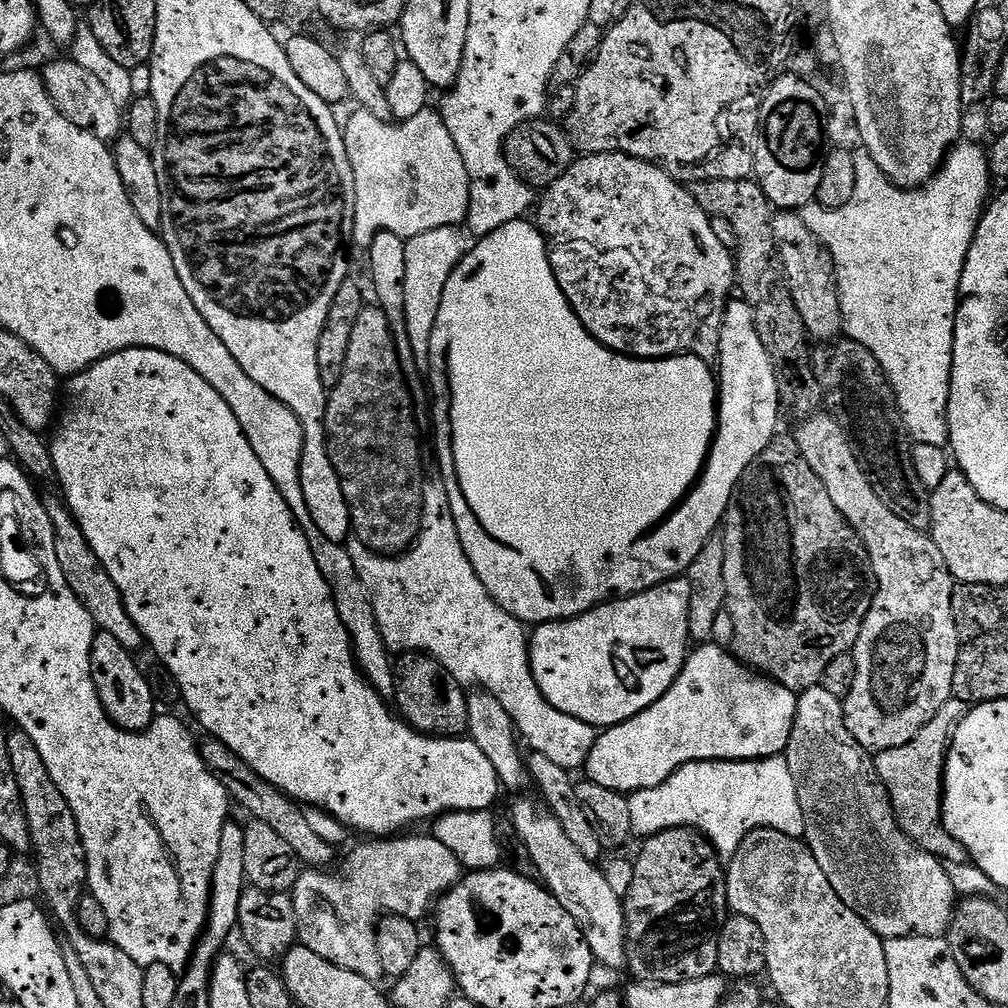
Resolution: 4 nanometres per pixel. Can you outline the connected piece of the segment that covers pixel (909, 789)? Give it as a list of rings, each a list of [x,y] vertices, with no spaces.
[[[955,698],[946,702],[906,746],[875,753],[876,773],[890,794],[898,826],[919,848],[934,854],[945,865],[969,863],[968,851],[958,838],[954,838],[944,825],[944,760],[948,757],[948,745],[952,732],[966,711],[966,705]]]

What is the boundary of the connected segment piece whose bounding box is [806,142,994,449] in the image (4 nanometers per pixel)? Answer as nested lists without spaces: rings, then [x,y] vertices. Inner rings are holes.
[[[957,143],[945,156],[936,175],[918,188],[899,188],[892,184],[868,152],[857,151],[854,174],[858,174],[858,182],[854,186],[854,198],[841,208],[824,208],[813,202],[806,209],[810,230],[832,255],[847,339],[866,346],[878,359],[894,390],[909,437],[915,443],[942,449],[949,447],[948,399],[960,279],[980,217],[990,200],[988,191],[994,183],[988,152],[976,144],[964,143]]]

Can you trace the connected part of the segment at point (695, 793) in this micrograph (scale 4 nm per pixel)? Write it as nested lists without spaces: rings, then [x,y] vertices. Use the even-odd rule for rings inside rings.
[[[783,755],[758,760],[691,761],[670,774],[661,785],[631,793],[628,805],[632,830],[637,837],[647,838],[671,828],[694,828],[707,836],[721,858],[732,857],[738,846],[742,846],[746,834],[759,828],[778,830],[797,838],[804,835],[802,806],[798,806],[798,786],[794,786],[794,774],[790,774],[790,766]]]

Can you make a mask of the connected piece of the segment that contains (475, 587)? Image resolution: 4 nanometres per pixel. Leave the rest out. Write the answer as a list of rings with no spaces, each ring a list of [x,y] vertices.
[[[439,474],[429,475],[425,479],[424,513],[420,527],[422,531],[416,537],[415,544],[399,556],[380,556],[355,538],[349,539],[346,544],[354,562],[354,570],[372,598],[374,618],[378,618],[378,630],[382,630],[386,646],[394,654],[433,656],[458,683],[465,686],[476,684],[472,686],[494,694],[494,698],[502,702],[502,710],[510,714],[517,733],[523,739],[524,736],[528,739],[532,752],[552,759],[557,766],[569,770],[583,769],[596,742],[597,729],[578,718],[570,718],[570,714],[562,714],[562,710],[554,710],[554,706],[546,702],[542,690],[538,690],[538,682],[534,682],[532,673],[529,633],[525,625],[515,620],[506,610],[502,610],[498,602],[494,602],[486,586],[482,586],[477,578],[474,566],[470,566],[470,558],[466,558],[466,550],[462,550],[458,526],[450,510],[446,482]]]

